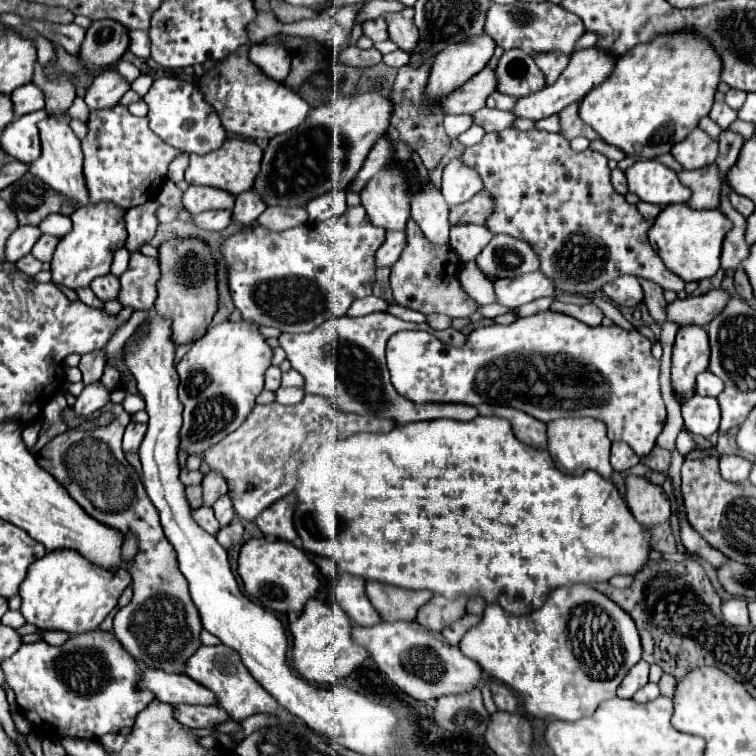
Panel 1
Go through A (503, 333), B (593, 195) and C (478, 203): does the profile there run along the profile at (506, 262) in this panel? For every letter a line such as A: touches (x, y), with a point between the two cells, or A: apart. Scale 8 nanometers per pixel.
A: apart
B: touches (524, 242)
C: apart

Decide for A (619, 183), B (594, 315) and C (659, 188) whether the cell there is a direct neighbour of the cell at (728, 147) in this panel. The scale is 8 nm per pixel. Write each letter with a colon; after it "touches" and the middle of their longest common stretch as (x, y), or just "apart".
A: apart
B: apart
C: apart

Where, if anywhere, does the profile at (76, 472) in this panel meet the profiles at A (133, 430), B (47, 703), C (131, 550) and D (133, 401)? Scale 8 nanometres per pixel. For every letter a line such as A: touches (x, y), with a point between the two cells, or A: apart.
A: touches (122, 437)
B: touches (124, 647)
C: touches (137, 545)
D: touches (124, 409)

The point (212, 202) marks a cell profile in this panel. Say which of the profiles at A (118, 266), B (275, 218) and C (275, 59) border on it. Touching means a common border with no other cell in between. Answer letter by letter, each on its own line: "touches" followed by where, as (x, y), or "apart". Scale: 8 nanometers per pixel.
A: apart
B: apart
C: apart

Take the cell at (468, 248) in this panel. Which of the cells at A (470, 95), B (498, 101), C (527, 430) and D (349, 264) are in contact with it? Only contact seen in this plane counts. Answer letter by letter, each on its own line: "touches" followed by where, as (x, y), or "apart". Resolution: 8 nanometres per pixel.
A: apart
B: apart
C: apart
D: apart

